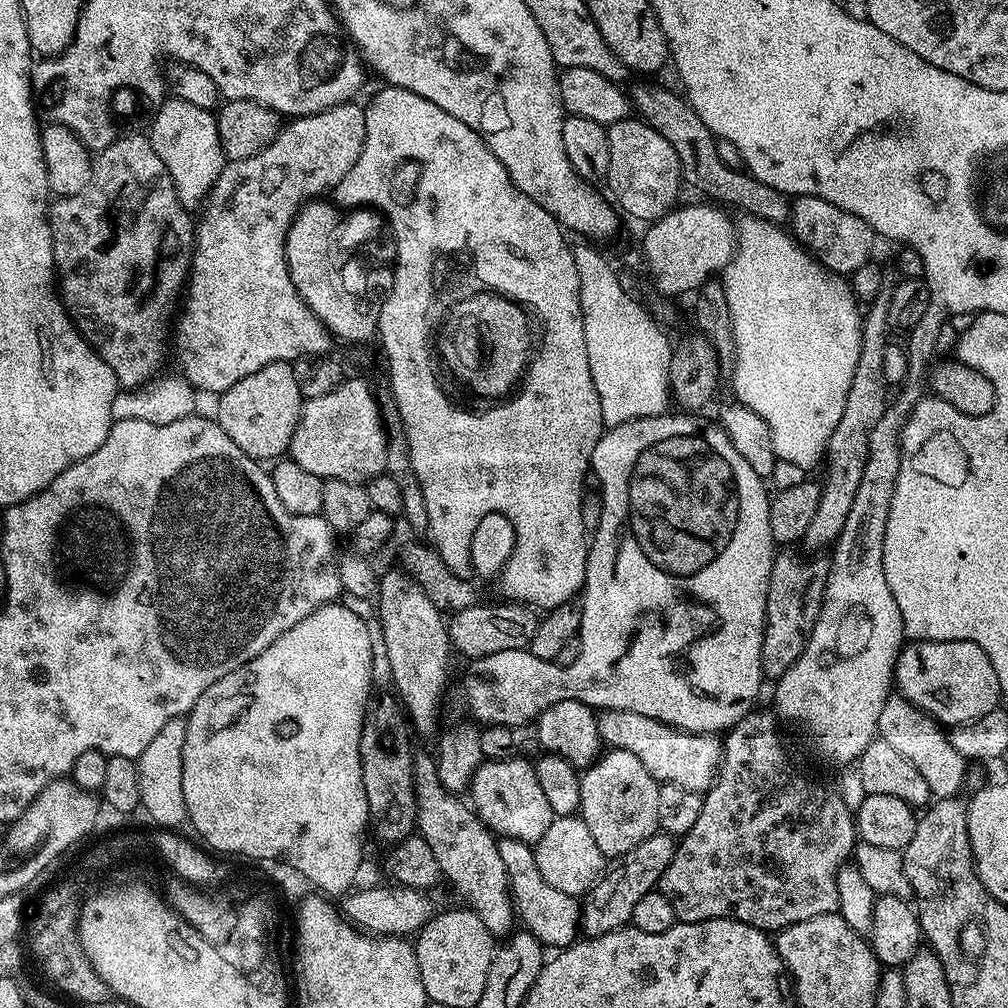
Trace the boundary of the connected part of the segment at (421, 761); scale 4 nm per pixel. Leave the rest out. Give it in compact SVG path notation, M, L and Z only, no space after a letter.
M428 751L416 752L412 759L413 778L415 786L416 830L423 840L430 846L434 858L438 861L441 875L445 881L454 886L455 890L465 899L465 905L479 914L482 924L490 930L494 938L507 937L515 927L515 907L508 891L508 875L502 858L496 846L497 839L488 831L471 807L458 801L453 793L448 792L438 778L435 757Z

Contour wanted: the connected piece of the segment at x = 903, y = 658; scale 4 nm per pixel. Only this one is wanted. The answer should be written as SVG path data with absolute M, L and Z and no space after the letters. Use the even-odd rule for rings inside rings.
M918 640L905 643L896 659L894 684L899 695L944 726L969 724L1001 707L998 674L982 646L965 640Z

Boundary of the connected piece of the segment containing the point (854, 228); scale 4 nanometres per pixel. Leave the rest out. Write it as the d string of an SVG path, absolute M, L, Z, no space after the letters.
M798 196L791 201L790 232L830 272L851 274L874 256L874 233L871 226L862 218L817 196Z

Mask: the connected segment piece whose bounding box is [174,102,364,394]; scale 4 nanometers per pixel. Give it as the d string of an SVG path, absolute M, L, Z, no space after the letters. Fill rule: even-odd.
M349 102L327 108L318 114L289 119L281 127L279 134L272 139L270 146L258 150L258 154L254 154L250 158L228 160L225 163L222 174L216 179L212 189L208 191L208 198L199 209L200 220L198 216L194 224L192 264L186 281L186 295L182 300L182 311L174 324L174 348L176 344L176 360L180 363L181 368L179 368L179 371L184 379L192 384L193 388L201 393L213 392L213 394L219 394L230 390L230 386L234 386L234 382L242 382L242 378L246 378L246 374L254 374L254 370L262 370L262 366L270 366L270 362L282 362L283 360L297 362L296 360L300 359L303 361L305 357L320 358L323 352L331 350L332 344L334 345L333 337L328 329L324 327L323 322L306 306L306 302L302 302L298 290L294 290L294 282L290 282L290 274L284 257L286 234L290 230L301 204L305 201L323 197L327 188L328 191L335 189L336 184L342 182L342 178L346 178L346 174L350 174L350 166L354 166L354 162L358 162L358 154L362 154L363 145L364 110L359 103L356 105L356 102Z

